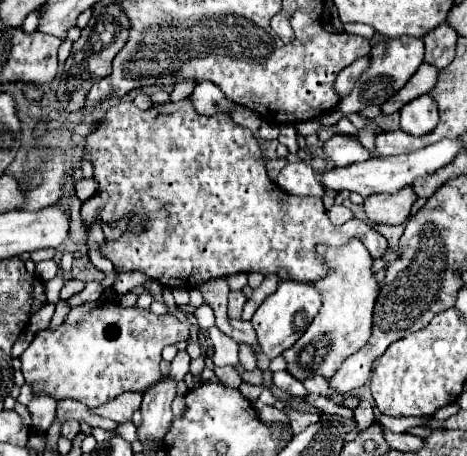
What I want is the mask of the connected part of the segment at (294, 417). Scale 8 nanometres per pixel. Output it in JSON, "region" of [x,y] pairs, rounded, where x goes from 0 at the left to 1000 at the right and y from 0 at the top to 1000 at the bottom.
{"region":[[[610,893],[606,906],[619,914],[619,932],[623,932],[627,950],[640,950],[657,932],[666,932],[666,928],[687,919],[687,906],[649,906],[649,901],[636,901],[636,897],[623,897],[623,893]]]}

